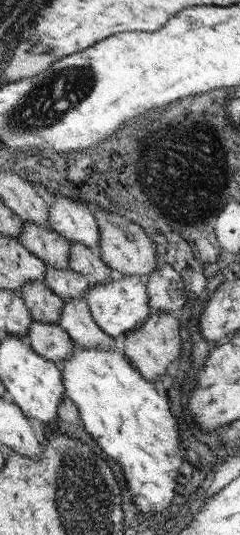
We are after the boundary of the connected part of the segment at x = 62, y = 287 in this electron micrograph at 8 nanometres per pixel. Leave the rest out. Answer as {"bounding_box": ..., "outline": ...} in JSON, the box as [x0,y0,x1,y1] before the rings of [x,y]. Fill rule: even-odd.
{"bounding_box":[44,267,90,301],"outline":[[[46,267],[44,285],[52,289],[62,301],[68,301],[70,297],[84,299],[84,295],[90,289],[90,283],[82,273],[76,273],[72,269],[54,269],[54,267]]]}

